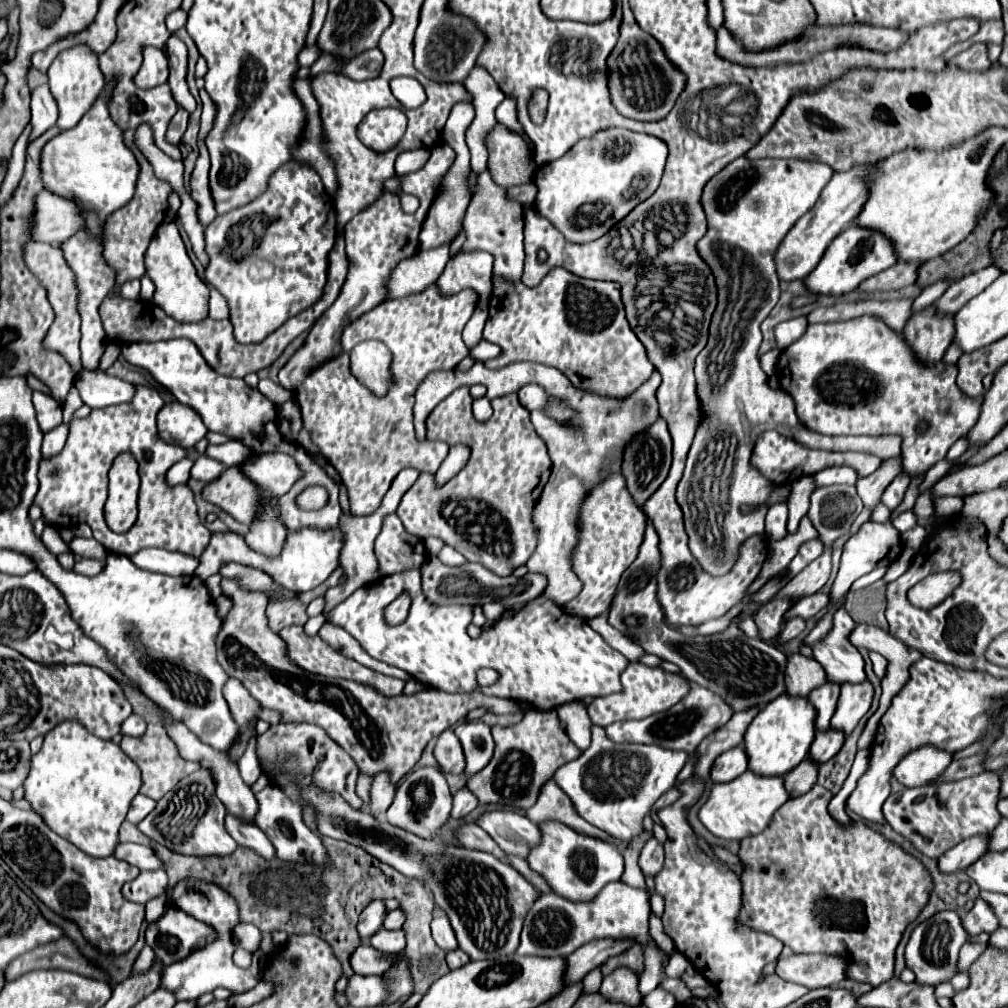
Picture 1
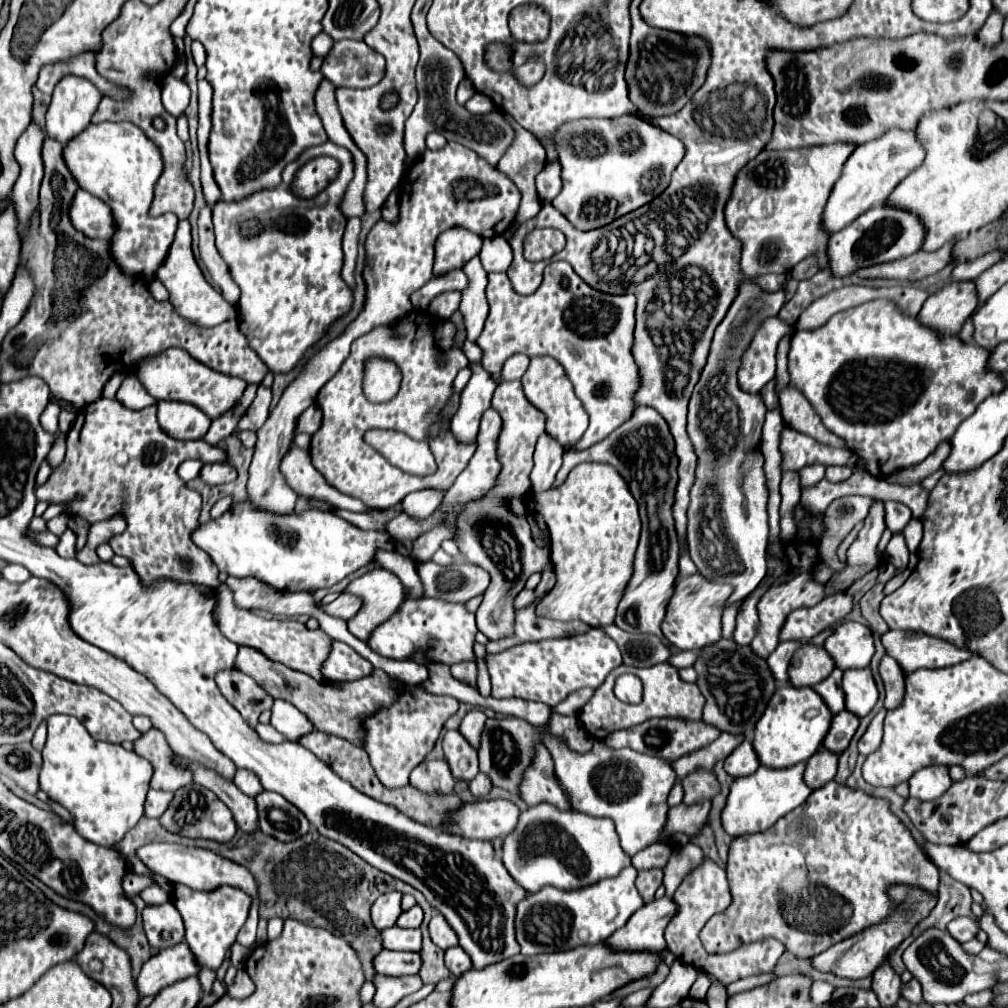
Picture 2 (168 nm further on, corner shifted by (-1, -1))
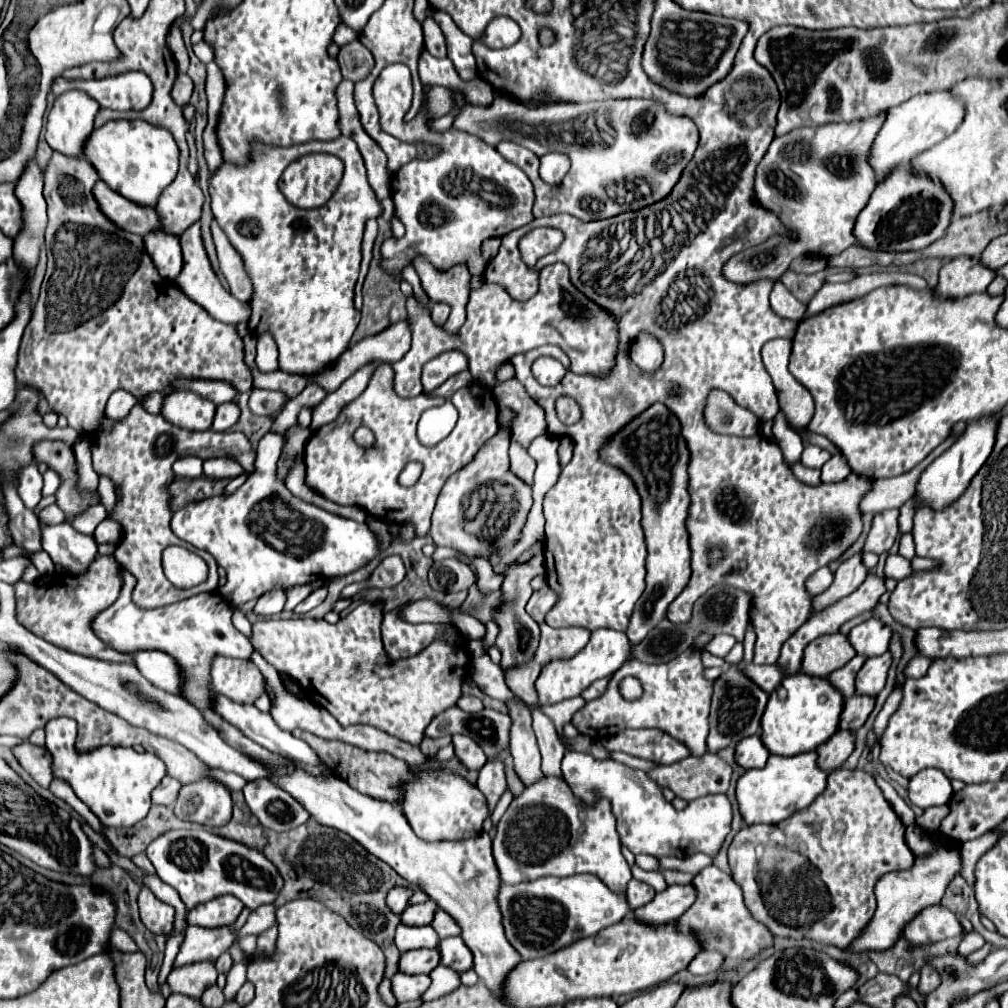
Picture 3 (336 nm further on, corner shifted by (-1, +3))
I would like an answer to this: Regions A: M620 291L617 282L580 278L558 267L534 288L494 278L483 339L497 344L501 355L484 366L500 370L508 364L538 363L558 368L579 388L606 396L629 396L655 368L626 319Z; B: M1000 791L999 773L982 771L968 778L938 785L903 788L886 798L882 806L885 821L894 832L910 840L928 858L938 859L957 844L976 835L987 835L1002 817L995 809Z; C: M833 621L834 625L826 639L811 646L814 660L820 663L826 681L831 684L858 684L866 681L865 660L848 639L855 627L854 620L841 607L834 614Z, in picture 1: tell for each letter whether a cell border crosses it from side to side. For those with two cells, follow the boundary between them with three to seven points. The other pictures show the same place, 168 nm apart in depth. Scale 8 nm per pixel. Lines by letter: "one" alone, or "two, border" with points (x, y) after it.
A: one
B: one
C: one

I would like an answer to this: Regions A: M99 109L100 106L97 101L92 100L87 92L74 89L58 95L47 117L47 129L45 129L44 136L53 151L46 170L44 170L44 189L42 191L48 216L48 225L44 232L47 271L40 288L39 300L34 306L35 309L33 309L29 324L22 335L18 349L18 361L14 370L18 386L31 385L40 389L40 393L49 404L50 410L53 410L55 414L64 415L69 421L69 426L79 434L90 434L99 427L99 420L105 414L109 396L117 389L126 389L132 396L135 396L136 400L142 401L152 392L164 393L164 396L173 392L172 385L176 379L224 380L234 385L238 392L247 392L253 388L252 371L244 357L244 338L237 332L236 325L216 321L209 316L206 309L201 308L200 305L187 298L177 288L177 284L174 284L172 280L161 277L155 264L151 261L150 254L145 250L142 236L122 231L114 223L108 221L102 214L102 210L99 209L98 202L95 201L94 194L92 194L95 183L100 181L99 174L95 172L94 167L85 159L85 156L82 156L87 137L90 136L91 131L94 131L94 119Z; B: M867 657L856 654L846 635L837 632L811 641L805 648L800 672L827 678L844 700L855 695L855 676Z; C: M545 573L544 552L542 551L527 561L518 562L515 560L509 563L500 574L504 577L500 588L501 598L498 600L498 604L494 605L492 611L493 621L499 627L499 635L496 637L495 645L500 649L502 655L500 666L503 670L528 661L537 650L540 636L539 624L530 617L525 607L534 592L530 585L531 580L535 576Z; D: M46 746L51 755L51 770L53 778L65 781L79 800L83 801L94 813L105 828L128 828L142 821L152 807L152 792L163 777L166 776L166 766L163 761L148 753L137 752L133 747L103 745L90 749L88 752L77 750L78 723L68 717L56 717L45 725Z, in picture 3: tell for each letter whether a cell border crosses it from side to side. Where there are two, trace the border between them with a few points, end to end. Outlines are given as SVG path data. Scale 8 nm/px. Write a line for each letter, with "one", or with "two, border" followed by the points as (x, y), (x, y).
A: two, border (53, 151), (60, 151), (65, 155), (81, 156)
B: two, border (855, 653), (840, 666), (825, 677)
C: one
D: one

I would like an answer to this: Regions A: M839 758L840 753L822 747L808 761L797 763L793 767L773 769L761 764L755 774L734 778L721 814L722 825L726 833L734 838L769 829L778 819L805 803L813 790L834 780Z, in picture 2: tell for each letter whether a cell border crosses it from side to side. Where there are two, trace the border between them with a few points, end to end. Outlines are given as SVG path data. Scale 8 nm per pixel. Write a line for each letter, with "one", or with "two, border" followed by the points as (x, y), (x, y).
A: two, border (806, 762), (803, 779), (813, 789)

